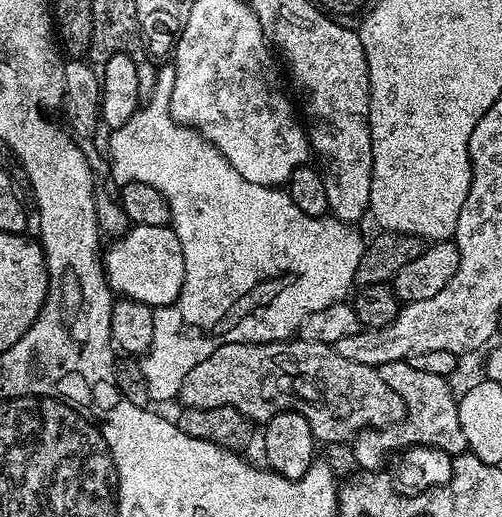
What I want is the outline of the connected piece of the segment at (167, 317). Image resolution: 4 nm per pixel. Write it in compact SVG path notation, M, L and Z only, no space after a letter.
M166 63L156 73L156 87L139 104L128 123L124 127L113 130L110 136L110 173L118 180L119 186L136 183L148 183L148 187L156 187L168 199L170 219L174 234L180 239L184 251L184 283L182 290L171 305L159 305L154 309L154 326L152 327L152 343L150 350L141 354L140 364L144 371L144 383L148 383L148 395L151 402L174 401L178 391L184 383L184 375L200 363L200 359L208 359L216 347L224 347L224 343L268 343L269 341L284 341L293 338L301 330L302 321L308 315L316 315L316 311L324 311L324 307L332 307L337 301L346 301L348 294L355 288L354 276L356 267L360 267L360 255L364 248L364 237L357 233L353 224L345 221L337 221L332 216L313 217L304 215L296 203L292 203L290 194L278 187L257 185L248 183L239 173L224 159L222 152L212 143L204 140L194 129L186 125L179 125L170 114L170 96L172 95L172 83L176 81L176 71L173 64Z

